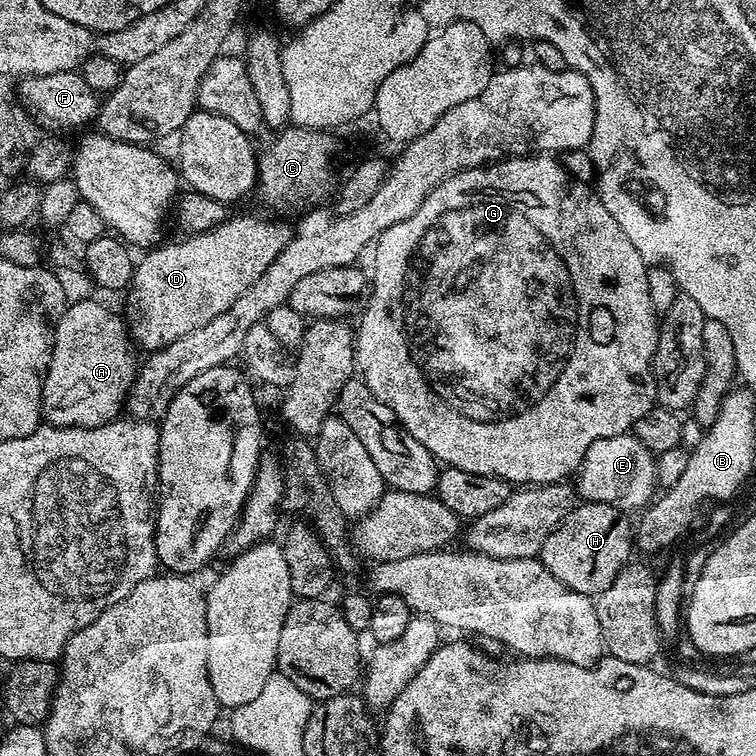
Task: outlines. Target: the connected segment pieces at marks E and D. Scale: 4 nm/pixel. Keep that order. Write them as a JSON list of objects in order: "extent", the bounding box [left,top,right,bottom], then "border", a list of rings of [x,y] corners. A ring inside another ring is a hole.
[{"extent":[574,434,658,514],"border":[[[634,434],[604,438],[586,450],[574,476],[574,488],[581,501],[614,506],[632,514],[635,508],[643,509],[653,499],[652,491],[658,488],[657,457]]]},{"extent":[126,216,294,350],"border":[[[238,216],[234,220],[232,220],[232,218],[225,219],[223,224],[218,225],[217,228],[210,229],[208,232],[198,232],[189,235],[187,238],[180,238],[184,240],[178,241],[177,244],[161,243],[151,250],[145,251],[143,255],[141,255],[145,256],[142,257],[141,260],[139,257],[138,263],[135,265],[132,274],[132,283],[126,292],[126,297],[128,296],[128,316],[126,315],[128,335],[131,336],[131,339],[135,341],[140,348],[142,346],[148,348],[147,350],[155,350],[165,348],[167,344],[175,340],[181,340],[183,336],[190,334],[190,330],[198,330],[198,326],[206,326],[206,322],[210,322],[214,318],[218,318],[218,314],[230,310],[230,306],[234,306],[236,299],[249,291],[252,284],[258,282],[258,278],[262,278],[262,274],[274,263],[278,258],[278,254],[282,254],[284,247],[292,241],[293,235],[294,229],[288,224],[279,224],[276,220],[267,220],[264,216]]]}]

